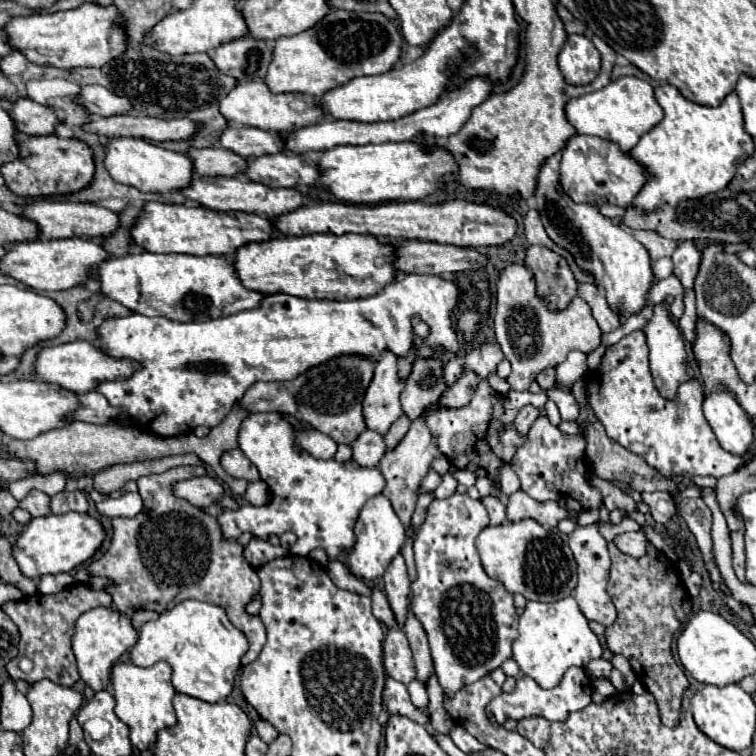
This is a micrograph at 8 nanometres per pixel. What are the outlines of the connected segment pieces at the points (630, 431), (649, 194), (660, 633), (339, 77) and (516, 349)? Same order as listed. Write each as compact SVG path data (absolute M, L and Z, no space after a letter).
M634 331L626 335L620 343L610 347L604 355L604 365L598 371L592 371L586 377L586 391L588 391L588 401L590 407L594 409L596 417L602 421L606 433L610 439L618 441L622 447L628 451L640 455L652 469L656 469L664 477L676 477L680 473L688 475L712 475L712 477L724 477L734 473L742 465L742 457L732 455L724 451L710 429L704 413L702 413L702 387L698 379L682 383L678 389L678 399L676 401L666 401L660 397L660 393L654 387L650 367L648 367L648 345L646 345L646 335L644 331Z
M668 83L658 85L654 89L654 95L656 95L656 101L660 103L660 107L664 109L664 119L652 131L648 131L648 135L644 135L640 139L640 143L628 153L648 173L648 179L646 179L644 187L638 191L638 195L630 203L630 207L642 209L644 213L648 213L652 209L658 209L664 203L676 207L680 201L700 199L704 195L722 191L732 181L738 163L744 161L746 157L750 157L754 153L754 141L744 131L742 107L740 107L740 101L738 101L736 93L730 93L722 101L720 107L702 107L702 105L696 105L696 103L688 101L676 87L672 87Z
M648 543L648 555L640 559L624 555L614 545L608 545L608 551L612 559L608 595L618 611L618 619L606 627L606 645L612 653L630 659L638 681L654 695L662 723L676 727L680 719L682 693L688 688L689 681L672 655L672 641L674 633L678 633L692 611L690 595L678 577L676 561L668 559L662 551L656 551L652 543Z
M330 11L314 27L274 41L274 57L266 71L266 85L272 93L306 93L322 97L324 91L348 83L360 75L380 75L392 69L402 51L402 35L380 13Z
M510 265L502 271L496 291L494 329L504 357L512 363L506 381L514 391L528 391L542 369L556 367L574 349L582 353L594 351L602 337L588 303L580 297L576 297L564 311L548 311L544 301L536 295L536 281L526 265Z

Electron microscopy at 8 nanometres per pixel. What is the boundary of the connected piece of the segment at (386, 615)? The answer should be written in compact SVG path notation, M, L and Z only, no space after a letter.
M372 589L372 613L378 621L382 621L386 627L398 627L396 619L394 619L394 613L386 601L386 595L380 591L380 589Z

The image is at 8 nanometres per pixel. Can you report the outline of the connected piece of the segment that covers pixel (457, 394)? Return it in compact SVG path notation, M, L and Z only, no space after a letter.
M464 371L464 379L452 383L452 387L444 391L442 399L434 403L434 407L464 407L464 403L472 399L472 391L476 391L476 383L480 383L480 379L476 379L472 371Z

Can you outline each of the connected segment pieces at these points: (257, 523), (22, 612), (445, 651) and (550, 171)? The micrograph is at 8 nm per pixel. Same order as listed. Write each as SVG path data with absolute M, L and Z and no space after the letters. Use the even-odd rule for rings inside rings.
M254 413L242 423L238 437L240 449L246 457L252 453L252 445L260 445L264 437L264 443L256 447L256 453L252 453L252 463L258 467L260 477L268 483L272 501L262 507L240 507L238 511L224 509L218 523L228 539L238 539L244 531L250 531L256 539L266 541L270 535L292 531L298 537L296 555L306 557L312 549L322 547L328 557L334 559L342 549L356 543L354 523L358 513L370 497L384 489L384 477L378 467L360 467L356 461L320 461L308 453L302 453L294 445L292 425L282 417L278 425L274 425L274 421L278 421L278 413Z
M74 583L72 587L66 587L64 591L56 593L56 595L32 595L26 597L22 601L10 601L2 605L2 611L16 623L16 627L20 629L20 643L18 643L18 657L14 657L6 669L10 673L10 677L16 679L24 679L30 685L38 683L42 679L50 679L58 685L64 687L72 687L80 677L78 677L78 669L76 669L76 657L72 653L72 637L74 637L74 625L78 621L78 617L94 607L112 607L112 597L106 591L94 591L84 583ZM22 657L32 659L34 667L30 673L24 673L18 667L18 661Z
M454 493L448 499L434 499L428 507L426 521L414 539L414 557L418 577L412 583L412 613L422 623L430 651L434 661L434 671L438 683L448 699L460 691L460 687L490 675L496 667L500 667L506 659L512 657L512 641L518 637L518 615L514 607L514 597L504 589L504 585L486 575L482 569L478 551L476 551L476 537L478 533L488 527L488 513L482 501L470 499L466 493Z
M562 151L548 157L536 179L536 211L542 217L542 225L548 233L548 237L566 249L576 265L594 277L596 287L604 289L608 307L616 315L630 317L634 313L640 313L648 303L648 293L654 285L652 275L652 263L648 251L644 251L644 245L638 243L632 235L628 235L622 227L614 225L612 219L604 217L596 205L590 203L574 203L560 187L560 157Z

